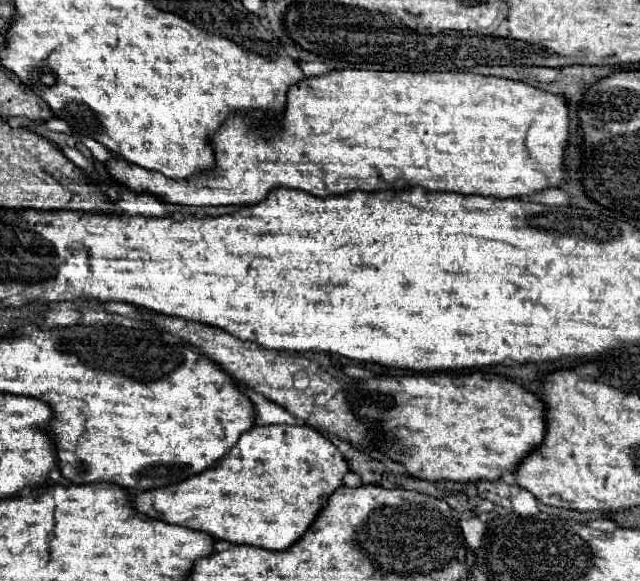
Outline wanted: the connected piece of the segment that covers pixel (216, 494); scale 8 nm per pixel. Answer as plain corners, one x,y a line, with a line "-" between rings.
253,426
249,432
241,434
239,442
227,452
227,456
215,462
213,468
189,476
183,482
155,488
153,492
141,492
131,498
131,506
155,520
207,532
215,540
227,540
233,544
257,546
267,550
283,550
289,548
295,540
299,540
303,532
307,532
307,528
311,526
331,492
343,486
341,480
347,472
347,462
343,454
337,450
337,446
309,426

